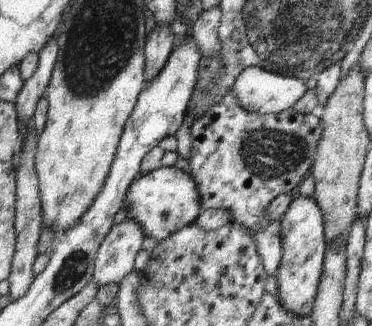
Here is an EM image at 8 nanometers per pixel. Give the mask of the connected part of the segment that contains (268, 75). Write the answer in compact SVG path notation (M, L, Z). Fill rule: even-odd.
M251 66L244 69L235 79L231 87L237 103L249 112L260 114L278 114L294 105L305 95L306 82L293 76L287 76L276 68L273 71Z

